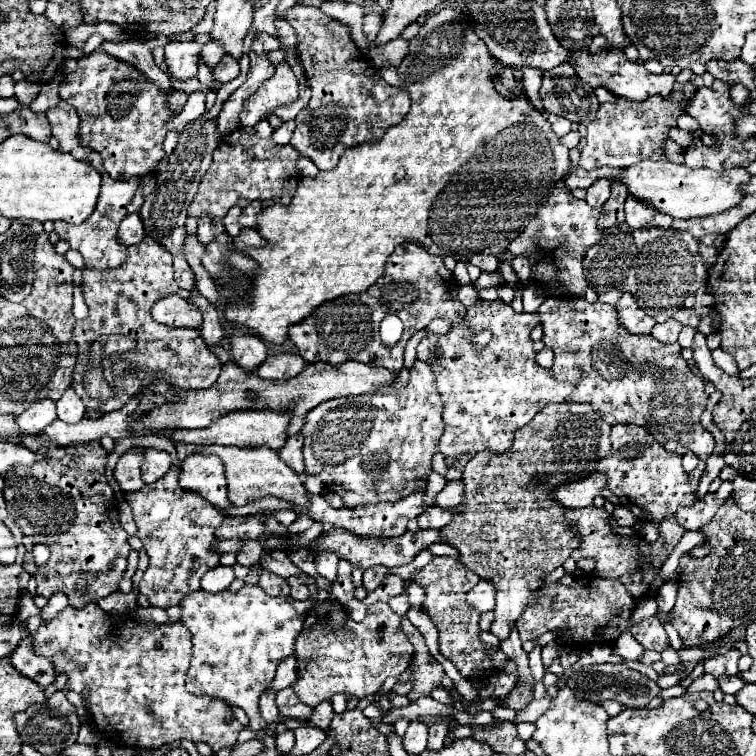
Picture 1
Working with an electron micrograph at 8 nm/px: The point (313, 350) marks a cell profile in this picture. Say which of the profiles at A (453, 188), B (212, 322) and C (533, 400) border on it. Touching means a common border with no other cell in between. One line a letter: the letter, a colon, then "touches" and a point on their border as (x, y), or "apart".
A: touches (370, 284)
B: apart
C: touches (462, 318)

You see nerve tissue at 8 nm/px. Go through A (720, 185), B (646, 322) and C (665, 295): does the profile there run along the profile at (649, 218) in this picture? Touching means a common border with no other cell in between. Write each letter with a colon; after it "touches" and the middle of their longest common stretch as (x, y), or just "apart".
A: touches (651, 205)
B: apart
C: touches (646, 226)

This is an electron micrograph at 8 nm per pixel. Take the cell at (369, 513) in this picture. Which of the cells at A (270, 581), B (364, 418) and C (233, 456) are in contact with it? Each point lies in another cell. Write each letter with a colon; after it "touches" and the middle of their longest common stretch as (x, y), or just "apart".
A: apart
B: touches (384, 502)
C: touches (307, 505)

